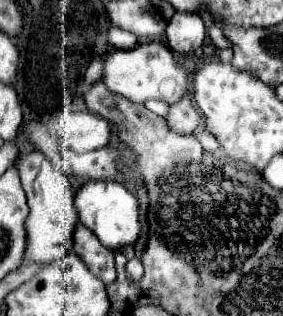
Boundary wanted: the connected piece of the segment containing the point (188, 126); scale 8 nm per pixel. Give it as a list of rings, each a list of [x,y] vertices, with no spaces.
[[[185,95],[183,101],[175,103],[175,107],[169,107],[169,113],[165,115],[165,119],[171,131],[183,133],[183,135],[193,133],[201,125],[201,115],[189,95]]]

